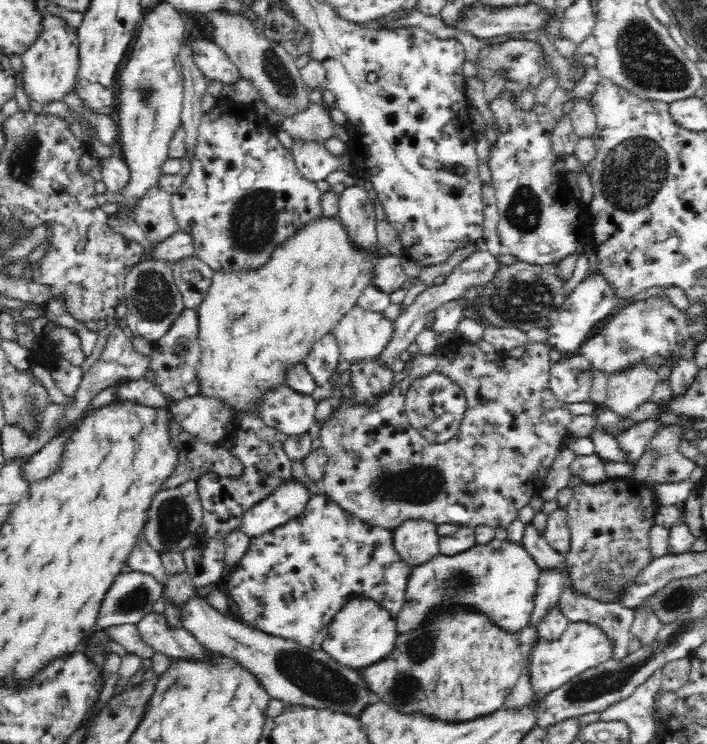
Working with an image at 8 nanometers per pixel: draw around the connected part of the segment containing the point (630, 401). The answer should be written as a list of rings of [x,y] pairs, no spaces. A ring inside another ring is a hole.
[[[642,364],[634,365],[627,371],[608,374],[604,406],[622,420],[626,419],[640,404],[651,402],[658,381],[656,370]]]

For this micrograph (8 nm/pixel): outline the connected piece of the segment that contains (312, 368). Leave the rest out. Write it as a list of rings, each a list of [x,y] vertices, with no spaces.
[[[330,332],[313,343],[311,353],[302,363],[314,377],[317,386],[322,386],[330,380],[330,376],[338,368],[340,356],[336,335]]]

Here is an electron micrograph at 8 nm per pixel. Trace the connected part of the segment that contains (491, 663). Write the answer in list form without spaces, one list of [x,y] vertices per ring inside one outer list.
[[[456,607],[454,612],[448,611],[444,616],[439,620],[440,624],[436,624],[438,619],[432,619],[424,623],[418,632],[398,635],[393,654],[378,664],[360,669],[364,681],[368,683],[368,689],[377,700],[384,701],[405,716],[419,714],[450,724],[477,720],[502,709],[520,677],[526,648],[520,645],[516,634],[492,625],[486,615]]]

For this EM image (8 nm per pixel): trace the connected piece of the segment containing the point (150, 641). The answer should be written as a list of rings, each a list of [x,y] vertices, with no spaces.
[[[163,613],[147,614],[136,624],[138,635],[147,646],[171,660],[206,661],[205,647],[184,627],[168,625]]]

